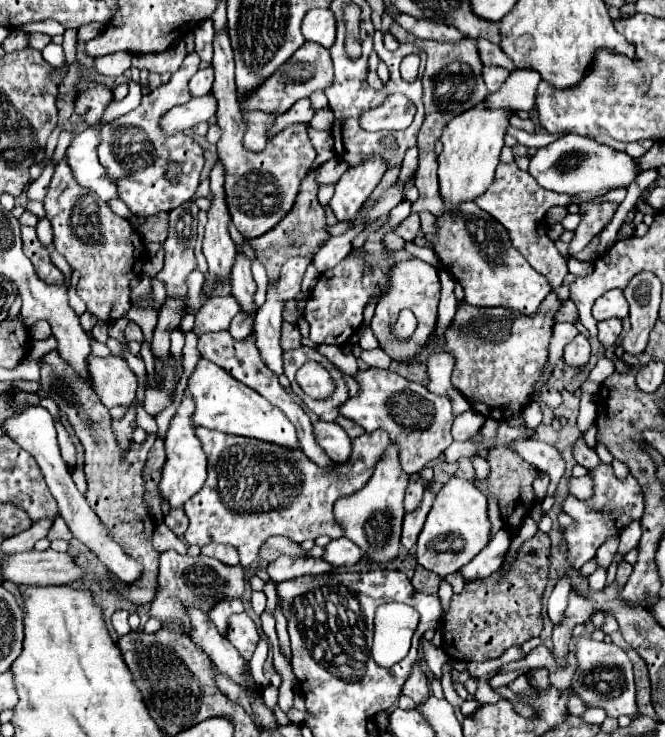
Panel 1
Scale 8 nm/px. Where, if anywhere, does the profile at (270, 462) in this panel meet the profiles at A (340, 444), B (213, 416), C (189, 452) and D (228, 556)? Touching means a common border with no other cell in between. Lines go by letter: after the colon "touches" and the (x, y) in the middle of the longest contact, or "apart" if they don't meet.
A: touches (350, 456)
B: touches (249, 437)
C: touches (206, 466)
D: touches (226, 544)

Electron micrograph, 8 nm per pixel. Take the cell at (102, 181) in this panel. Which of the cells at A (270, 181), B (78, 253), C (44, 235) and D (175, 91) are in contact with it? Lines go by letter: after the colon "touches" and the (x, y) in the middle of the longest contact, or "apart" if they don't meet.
A: apart
B: touches (80, 183)
C: apart
D: touches (105, 168)

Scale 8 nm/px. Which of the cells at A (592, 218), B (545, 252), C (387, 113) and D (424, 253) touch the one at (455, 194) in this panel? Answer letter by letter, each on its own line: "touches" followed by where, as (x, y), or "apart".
A: apart
B: touches (490, 183)
C: apart
D: apart

